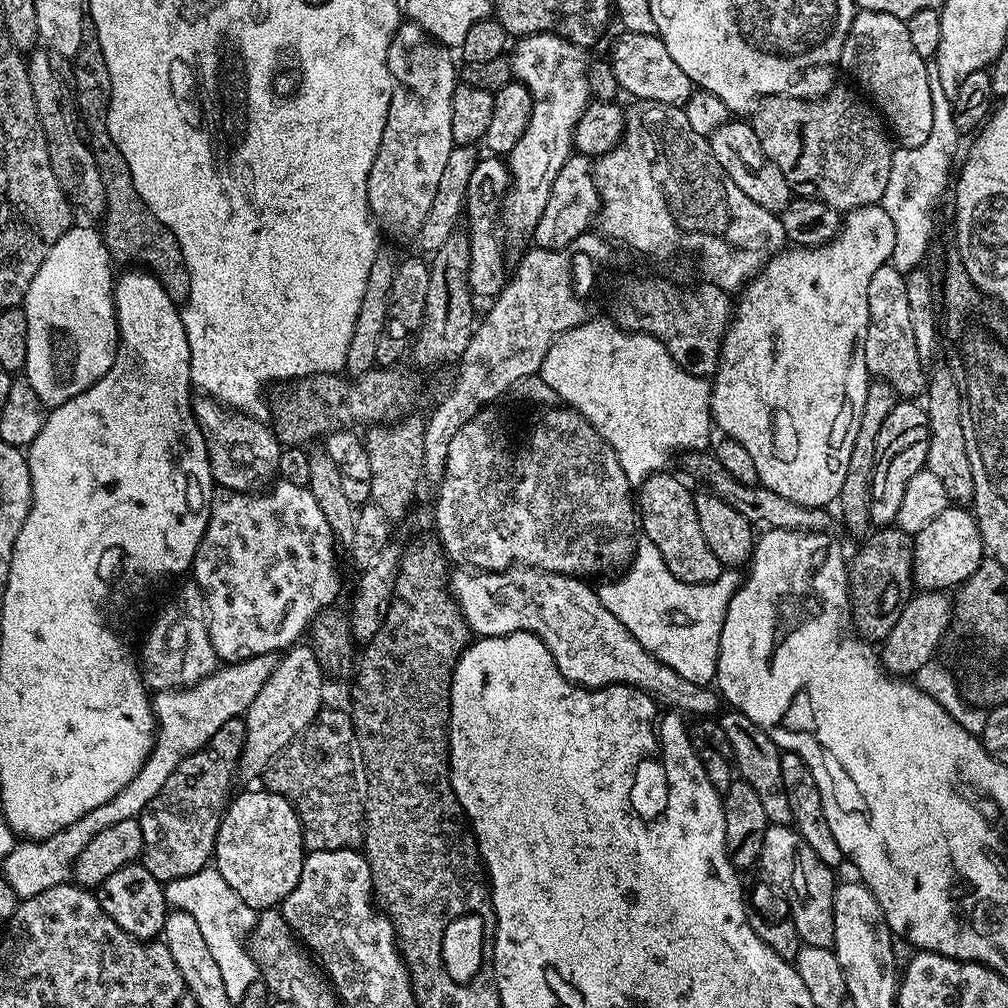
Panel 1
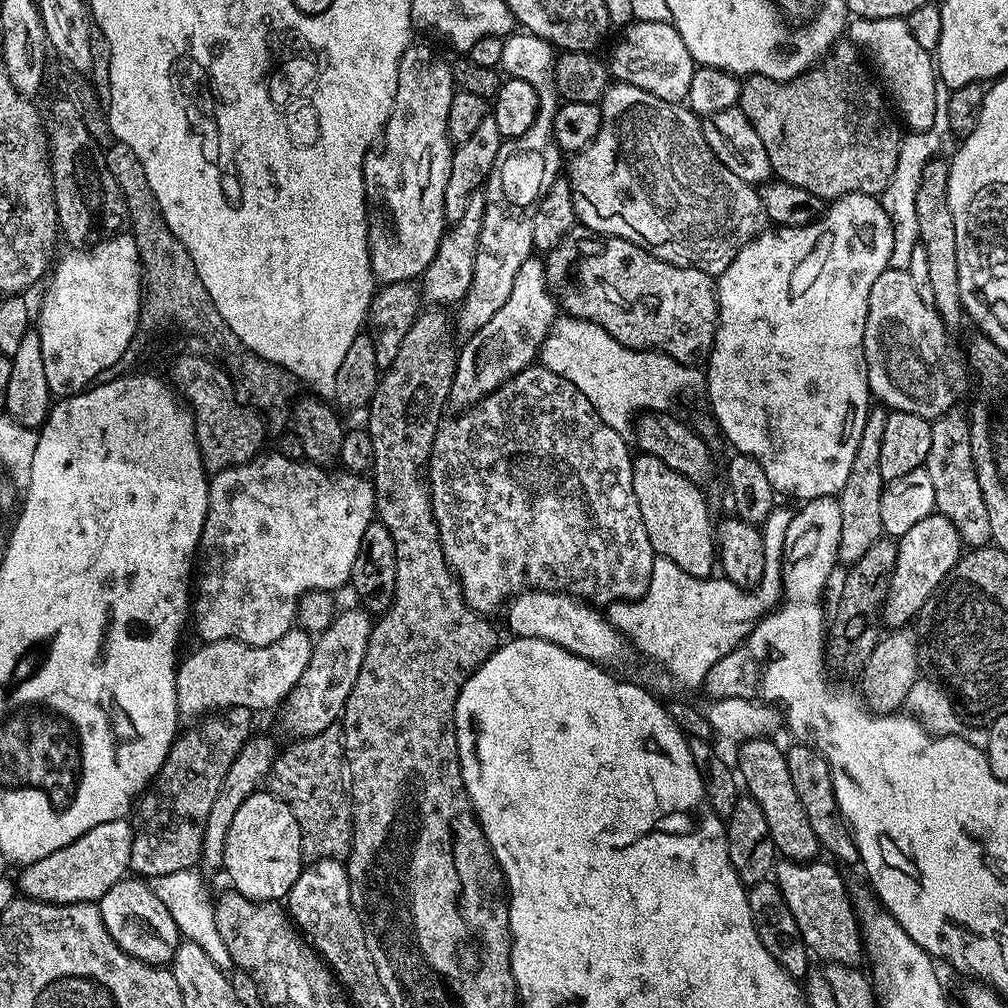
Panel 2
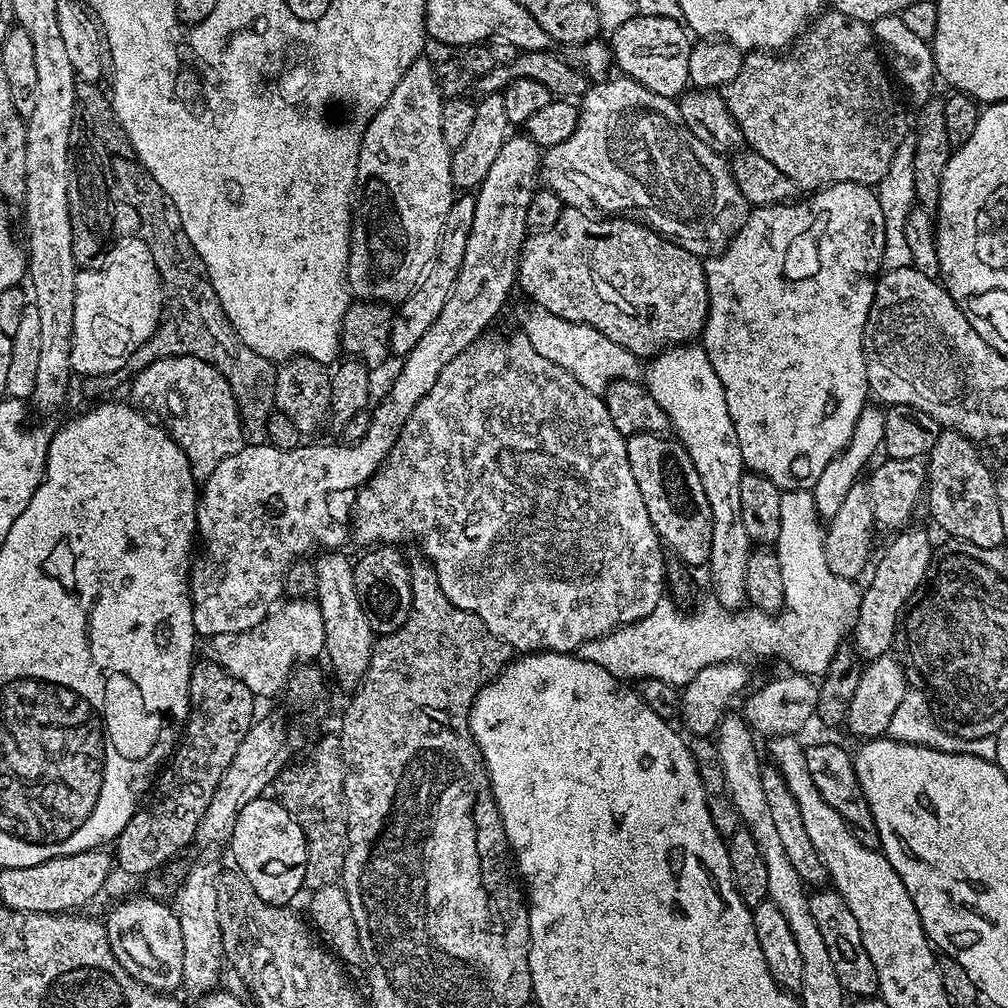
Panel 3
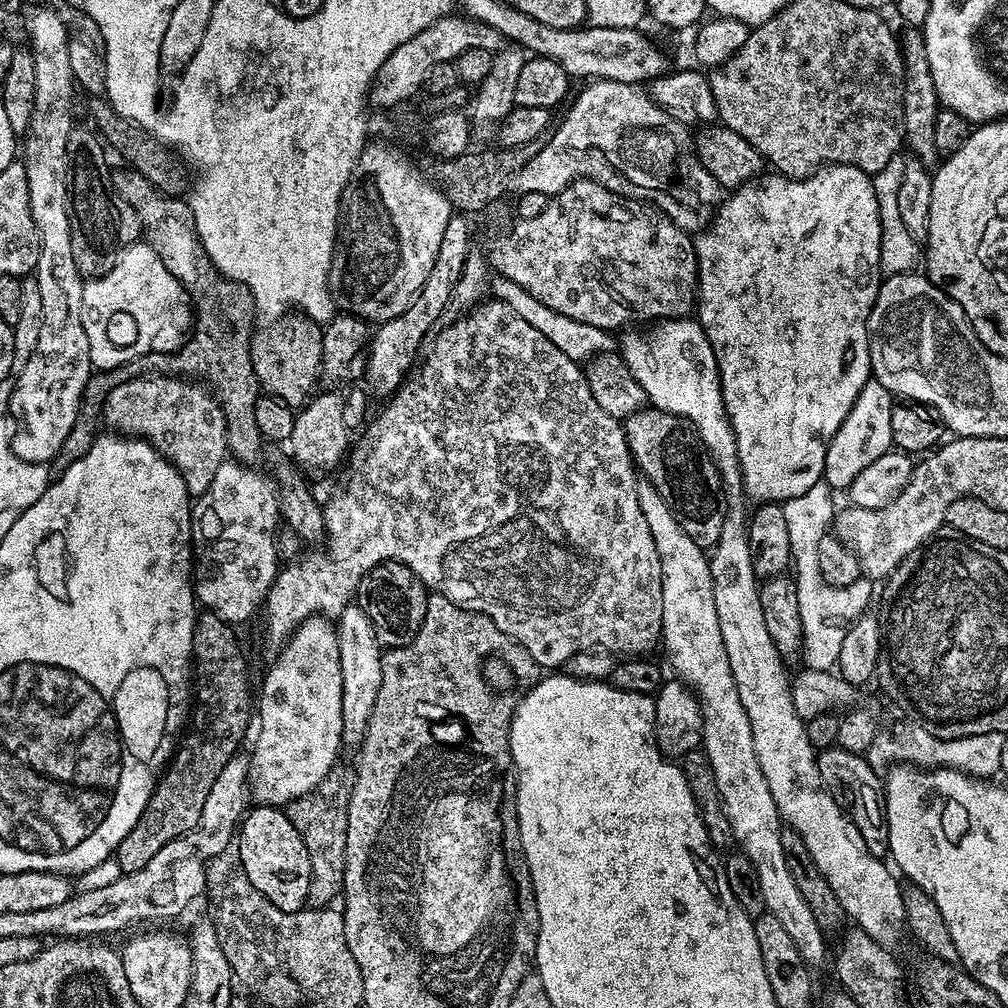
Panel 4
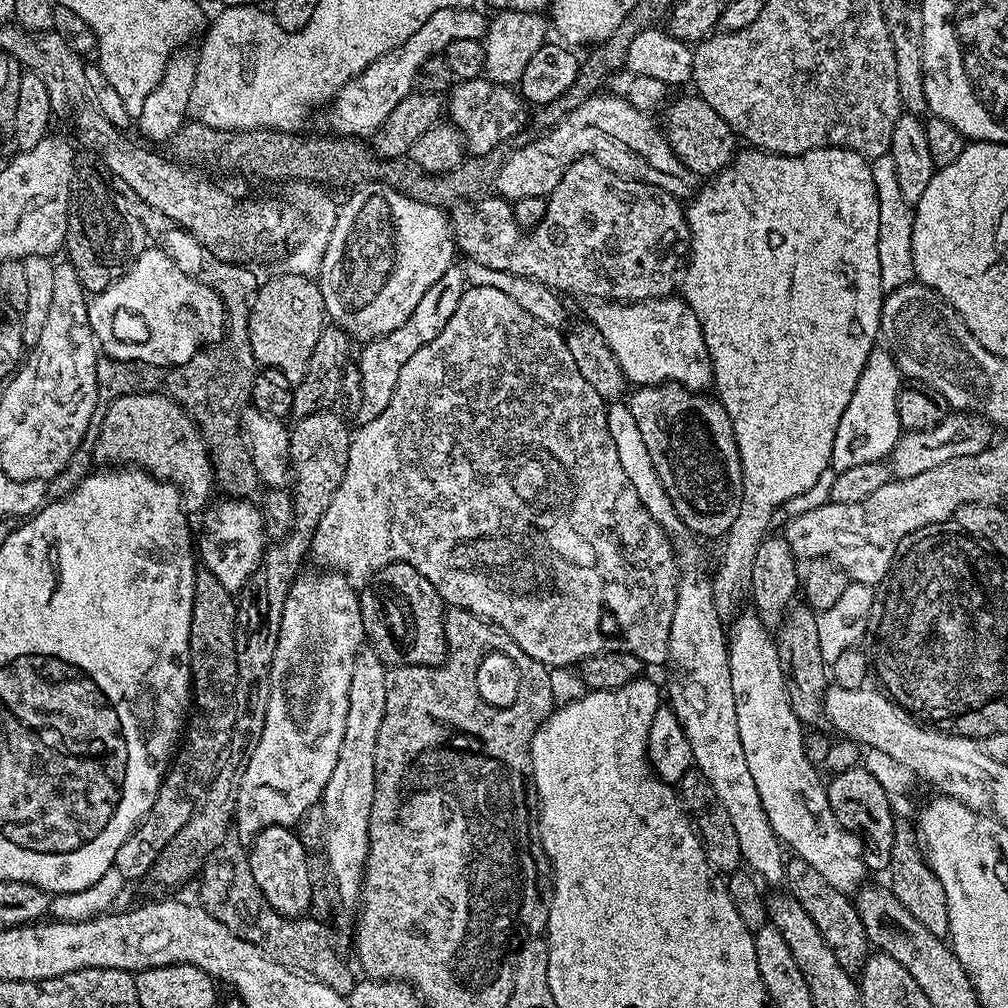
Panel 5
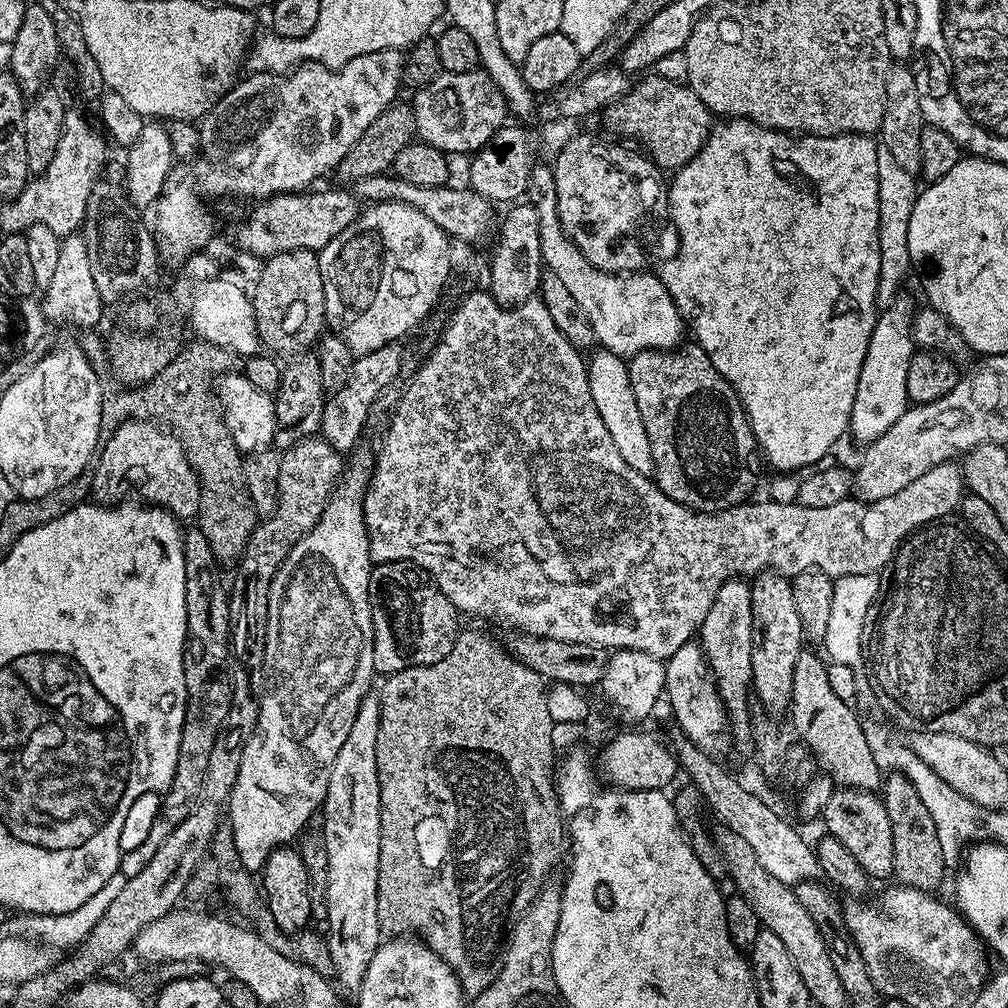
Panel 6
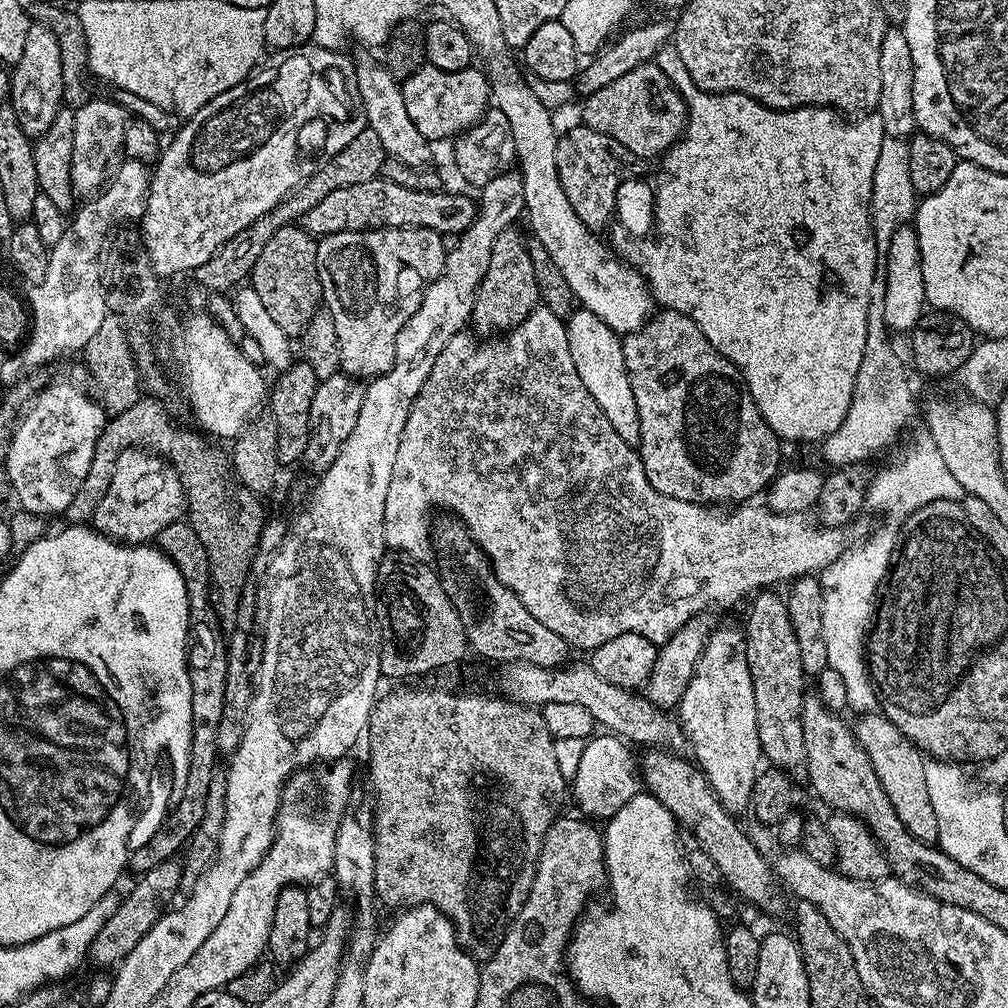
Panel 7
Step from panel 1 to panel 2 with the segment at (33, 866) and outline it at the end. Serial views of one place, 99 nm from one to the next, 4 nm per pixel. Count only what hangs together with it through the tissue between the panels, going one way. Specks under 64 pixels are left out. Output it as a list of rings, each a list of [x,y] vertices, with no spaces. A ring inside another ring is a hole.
[[[294,626],[278,642],[270,642],[270,646],[254,646],[243,644],[237,640],[210,640],[201,643],[197,652],[192,652],[188,657],[179,661],[176,669],[176,707],[179,715],[196,716],[211,713],[213,710],[226,708],[272,708],[281,703],[288,693],[302,678],[302,670],[310,662],[313,637],[309,633]]]

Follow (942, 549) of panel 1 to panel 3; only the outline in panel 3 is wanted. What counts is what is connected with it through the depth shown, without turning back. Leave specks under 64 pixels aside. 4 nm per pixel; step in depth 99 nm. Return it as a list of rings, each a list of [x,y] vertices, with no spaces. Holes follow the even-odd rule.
[[[911,528],[904,530],[909,530],[909,532],[901,531],[896,534],[901,534],[901,536],[894,537],[892,545],[885,550],[884,557],[880,561],[878,561],[879,559],[875,561],[870,572],[872,581],[869,582],[868,588],[866,584],[863,589],[860,609],[854,625],[854,636],[856,632],[854,651],[861,661],[876,660],[879,656],[889,655],[893,651],[892,643],[895,642],[896,636],[898,640],[898,625],[901,623],[902,613],[909,601],[917,595],[918,589],[925,583],[926,577],[929,575],[934,544],[928,541],[926,533]]]

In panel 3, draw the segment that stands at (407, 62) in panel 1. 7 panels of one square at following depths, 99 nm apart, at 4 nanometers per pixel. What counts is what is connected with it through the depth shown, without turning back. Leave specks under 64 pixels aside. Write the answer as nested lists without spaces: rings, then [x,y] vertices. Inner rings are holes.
[[[421,58],[413,61],[412,65],[402,74],[398,86],[390,94],[390,98],[374,114],[374,118],[366,126],[366,134],[362,138],[362,146],[358,154],[358,170],[356,171],[356,191],[352,198],[352,241],[350,242],[350,258],[348,259],[348,286],[351,295],[356,300],[378,300],[389,306],[399,305],[408,299],[408,295],[415,290],[424,273],[428,271],[429,264],[436,256],[436,247],[440,245],[442,226],[446,222],[446,214],[450,214],[450,206],[454,199],[452,187],[452,152],[442,138],[442,106],[445,97],[440,94],[440,87],[436,81],[433,61]]]

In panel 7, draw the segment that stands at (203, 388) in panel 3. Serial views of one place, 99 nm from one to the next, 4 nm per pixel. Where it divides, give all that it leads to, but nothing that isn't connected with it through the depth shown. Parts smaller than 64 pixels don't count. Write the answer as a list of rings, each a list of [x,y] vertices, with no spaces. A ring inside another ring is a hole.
[[[128,448],[118,458],[110,486],[106,486],[106,494],[102,494],[90,524],[112,540],[143,544],[155,541],[170,522],[185,519],[187,507],[188,500],[175,466],[155,452]]]

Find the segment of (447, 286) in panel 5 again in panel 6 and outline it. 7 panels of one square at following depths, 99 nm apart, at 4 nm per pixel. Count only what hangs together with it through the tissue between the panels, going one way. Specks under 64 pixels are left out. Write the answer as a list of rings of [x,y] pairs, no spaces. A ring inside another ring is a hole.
[[[400,342],[387,344],[382,346],[382,350],[374,350],[365,356],[356,356],[345,384],[325,399],[319,435],[326,442],[330,442],[334,450],[341,454],[353,451],[351,448],[359,442],[376,399],[400,376],[400,367],[404,364],[404,346]]]

